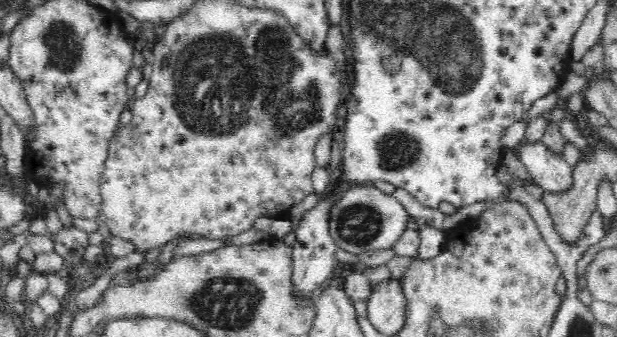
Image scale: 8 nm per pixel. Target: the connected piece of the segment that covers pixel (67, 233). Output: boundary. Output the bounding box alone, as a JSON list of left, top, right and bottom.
[52,226,90,266]

